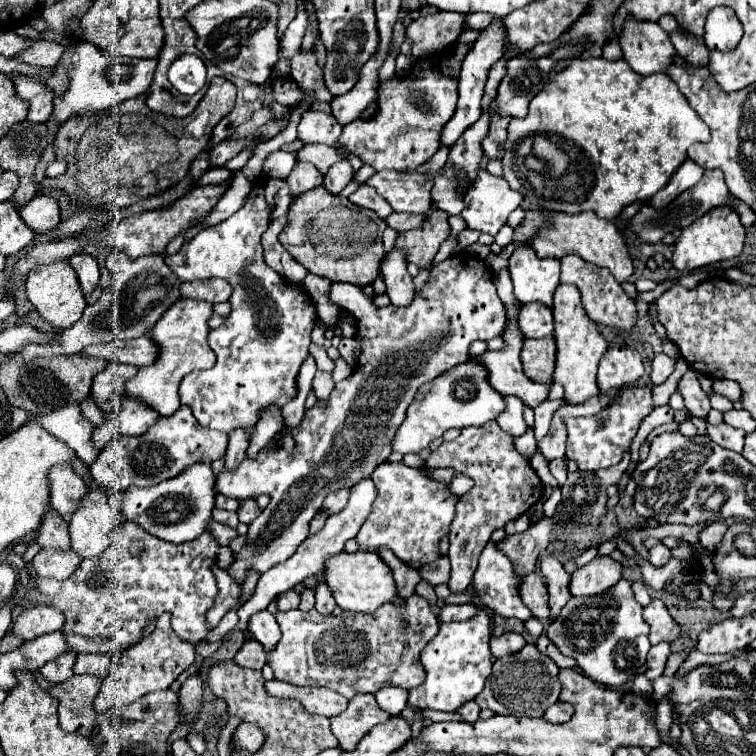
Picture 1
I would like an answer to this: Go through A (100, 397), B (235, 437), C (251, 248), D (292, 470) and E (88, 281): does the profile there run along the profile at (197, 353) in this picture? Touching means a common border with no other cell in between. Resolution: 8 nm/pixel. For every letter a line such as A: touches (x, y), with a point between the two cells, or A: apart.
A: touches (128, 381)
B: apart
C: touches (202, 369)
D: apart
E: apart

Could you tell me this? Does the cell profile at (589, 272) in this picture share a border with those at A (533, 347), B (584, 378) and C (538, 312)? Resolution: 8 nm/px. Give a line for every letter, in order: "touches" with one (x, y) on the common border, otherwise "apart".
A: apart
B: touches (581, 302)
C: apart

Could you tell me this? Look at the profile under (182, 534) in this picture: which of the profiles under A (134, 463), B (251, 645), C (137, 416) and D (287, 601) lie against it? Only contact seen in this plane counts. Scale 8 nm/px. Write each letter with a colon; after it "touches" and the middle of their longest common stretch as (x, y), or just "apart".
A: touches (181, 472)
B: apart
C: apart
D: apart

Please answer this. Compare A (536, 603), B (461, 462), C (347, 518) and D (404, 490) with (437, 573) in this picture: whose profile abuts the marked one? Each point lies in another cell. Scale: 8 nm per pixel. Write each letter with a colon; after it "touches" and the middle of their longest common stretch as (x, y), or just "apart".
A: apart
B: touches (450, 568)
C: apart
D: touches (432, 561)

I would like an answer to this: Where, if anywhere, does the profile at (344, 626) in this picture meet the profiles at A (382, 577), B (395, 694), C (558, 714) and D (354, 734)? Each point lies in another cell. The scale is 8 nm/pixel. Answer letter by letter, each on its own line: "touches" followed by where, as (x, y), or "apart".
A: touches (368, 613)
B: touches (391, 685)
C: apart
D: touches (361, 693)

